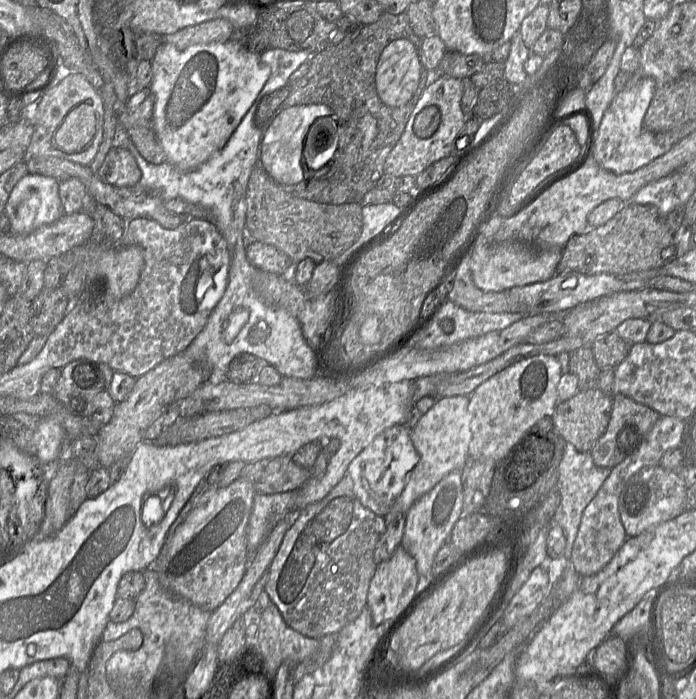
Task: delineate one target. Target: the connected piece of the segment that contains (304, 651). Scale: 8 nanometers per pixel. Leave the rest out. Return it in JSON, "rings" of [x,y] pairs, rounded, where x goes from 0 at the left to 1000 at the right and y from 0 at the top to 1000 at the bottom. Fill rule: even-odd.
{"rings":[[[392,863],[375,874],[368,913],[376,964],[388,977],[407,947],[425,951],[458,927],[458,914],[437,910],[417,898]]]}

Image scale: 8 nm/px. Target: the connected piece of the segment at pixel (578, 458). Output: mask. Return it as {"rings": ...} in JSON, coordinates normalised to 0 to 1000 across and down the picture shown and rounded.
{"rings":[[[812,634],[807,657],[802,668],[800,702],[805,720],[796,734],[796,748],[803,751],[813,768],[810,797],[818,801],[830,763],[838,732],[878,677],[878,670],[853,664],[849,647],[830,645],[822,635]]]}

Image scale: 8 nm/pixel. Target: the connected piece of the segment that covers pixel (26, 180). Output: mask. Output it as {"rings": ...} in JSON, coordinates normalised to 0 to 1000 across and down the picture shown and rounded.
{"rings":[[[39,249],[19,269],[7,295],[7,306],[14,316],[17,333],[24,336],[42,335],[82,316],[93,308],[85,280],[85,259],[57,249]]]}

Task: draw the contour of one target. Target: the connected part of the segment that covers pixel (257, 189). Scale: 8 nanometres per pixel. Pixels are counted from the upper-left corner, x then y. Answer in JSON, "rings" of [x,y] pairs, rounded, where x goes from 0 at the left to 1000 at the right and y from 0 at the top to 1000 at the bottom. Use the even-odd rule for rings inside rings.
{"rings":[[[366,237],[359,249],[353,276],[355,340],[392,351],[411,363],[422,378],[438,369],[445,369],[458,378],[481,371],[514,342],[520,326],[519,300],[517,290],[478,293],[422,282],[401,269],[375,242]]]}

